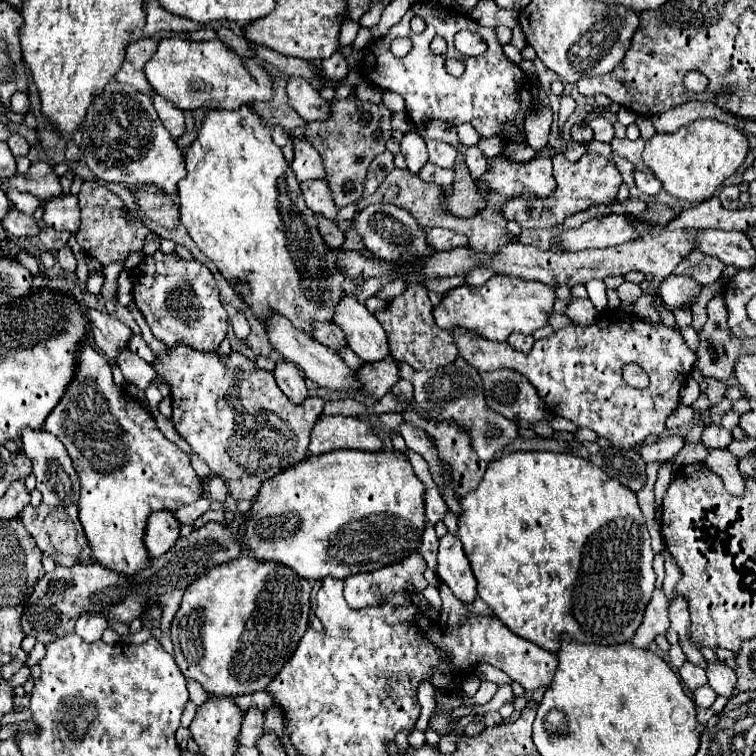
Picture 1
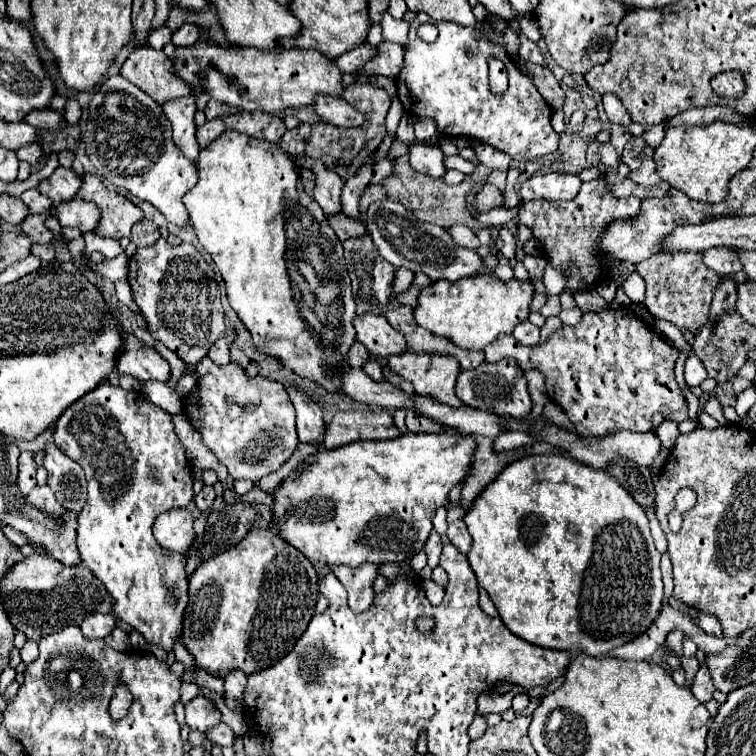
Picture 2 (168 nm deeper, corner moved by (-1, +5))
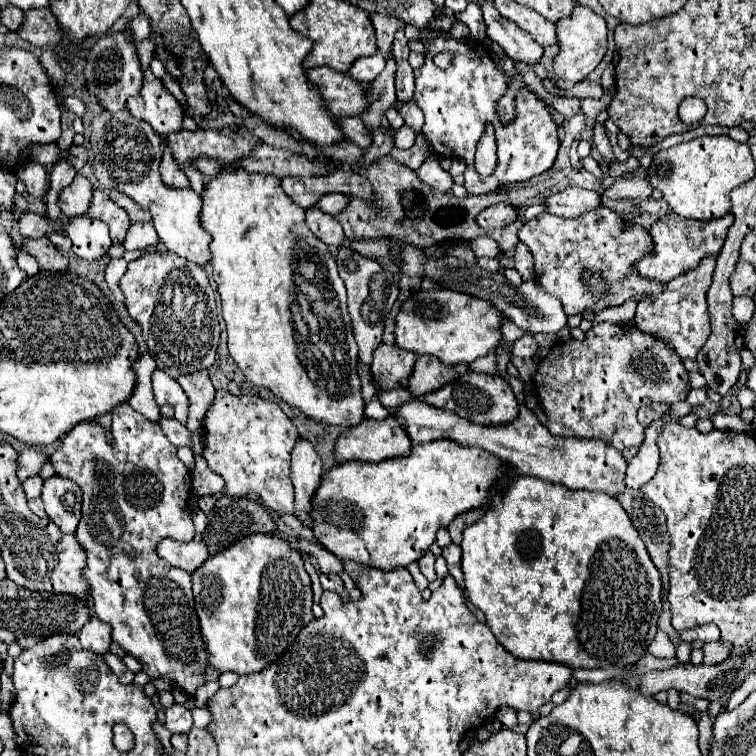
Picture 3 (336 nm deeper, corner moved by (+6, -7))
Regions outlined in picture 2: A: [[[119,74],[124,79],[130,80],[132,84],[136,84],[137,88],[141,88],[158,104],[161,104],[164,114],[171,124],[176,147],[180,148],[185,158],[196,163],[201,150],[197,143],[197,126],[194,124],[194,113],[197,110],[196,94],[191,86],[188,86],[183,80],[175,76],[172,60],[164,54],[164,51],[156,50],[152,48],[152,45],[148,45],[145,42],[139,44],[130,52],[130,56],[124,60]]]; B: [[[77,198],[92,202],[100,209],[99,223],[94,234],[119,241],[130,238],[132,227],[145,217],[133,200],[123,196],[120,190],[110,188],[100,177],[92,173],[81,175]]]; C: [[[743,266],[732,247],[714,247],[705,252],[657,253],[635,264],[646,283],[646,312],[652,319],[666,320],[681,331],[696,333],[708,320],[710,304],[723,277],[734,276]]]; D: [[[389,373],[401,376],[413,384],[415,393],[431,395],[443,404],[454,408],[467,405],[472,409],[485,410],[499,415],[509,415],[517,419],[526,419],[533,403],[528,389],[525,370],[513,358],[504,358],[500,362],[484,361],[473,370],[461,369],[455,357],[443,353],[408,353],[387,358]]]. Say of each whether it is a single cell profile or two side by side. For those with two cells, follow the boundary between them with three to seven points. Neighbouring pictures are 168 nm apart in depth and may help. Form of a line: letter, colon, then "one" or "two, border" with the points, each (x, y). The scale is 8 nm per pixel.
A: two, border (194, 94), (167, 99), (161, 104)
B: one
C: two, border (703, 253), (702, 261), (717, 274), (723, 276)
D: two, border (461, 369), (456, 377), (454, 393), (465, 404)

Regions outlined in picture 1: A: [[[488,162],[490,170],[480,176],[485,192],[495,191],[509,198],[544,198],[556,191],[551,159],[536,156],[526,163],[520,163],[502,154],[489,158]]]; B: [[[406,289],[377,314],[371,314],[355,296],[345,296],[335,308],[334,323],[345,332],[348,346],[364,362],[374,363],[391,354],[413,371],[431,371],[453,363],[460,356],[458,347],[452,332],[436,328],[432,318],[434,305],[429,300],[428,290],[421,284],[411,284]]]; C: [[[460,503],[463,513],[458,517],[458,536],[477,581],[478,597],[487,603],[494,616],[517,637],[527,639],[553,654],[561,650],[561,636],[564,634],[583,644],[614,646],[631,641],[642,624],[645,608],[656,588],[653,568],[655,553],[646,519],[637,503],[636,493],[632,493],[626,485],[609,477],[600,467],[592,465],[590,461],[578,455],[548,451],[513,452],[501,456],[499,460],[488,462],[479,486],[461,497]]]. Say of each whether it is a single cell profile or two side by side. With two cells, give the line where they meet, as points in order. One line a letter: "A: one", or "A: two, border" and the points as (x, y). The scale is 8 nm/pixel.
A: one
B: two, border (375, 314), (376, 320), (387, 335), (390, 353)
C: one

